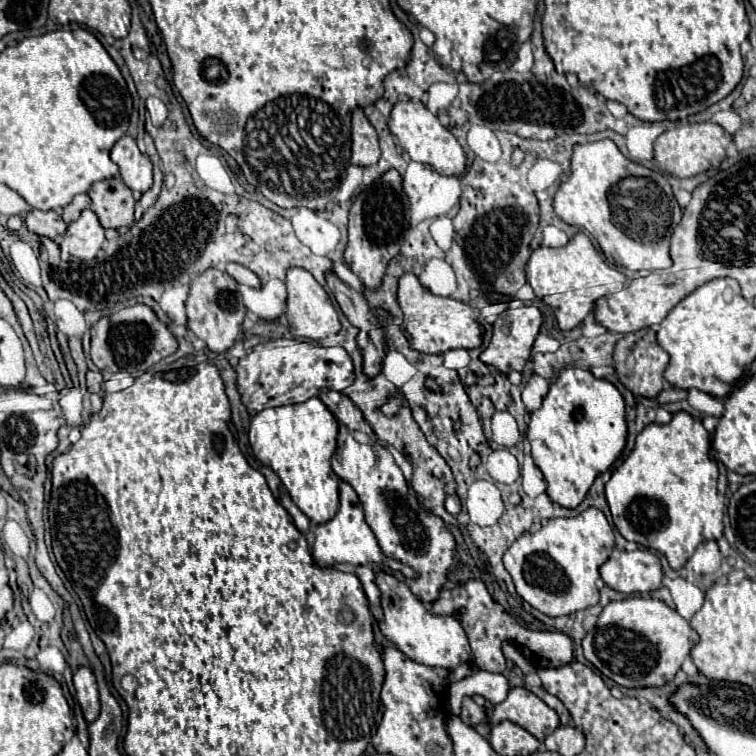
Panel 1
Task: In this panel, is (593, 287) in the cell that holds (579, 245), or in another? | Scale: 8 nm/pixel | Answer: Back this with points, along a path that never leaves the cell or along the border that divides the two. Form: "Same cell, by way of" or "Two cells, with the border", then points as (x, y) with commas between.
Same cell, by way of (585, 266)

